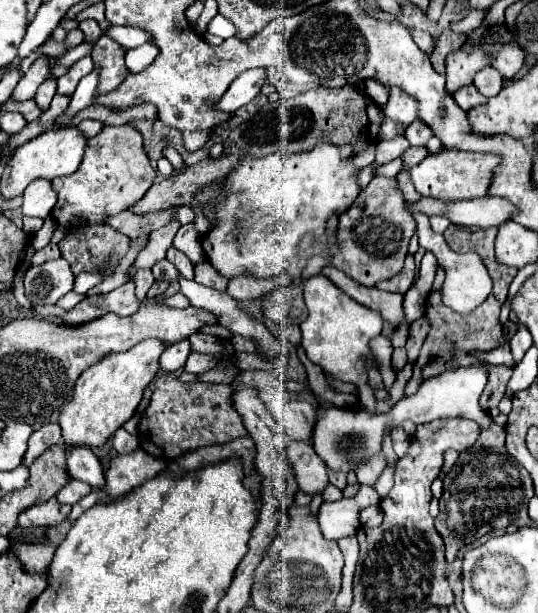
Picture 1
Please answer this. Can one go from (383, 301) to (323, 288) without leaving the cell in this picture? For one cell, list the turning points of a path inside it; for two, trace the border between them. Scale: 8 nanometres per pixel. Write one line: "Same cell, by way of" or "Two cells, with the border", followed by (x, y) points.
Two cells, with the border (321, 273), (326, 278), (329, 278), (342, 292), (356, 300), (356, 302), (377, 310), (385, 322)

